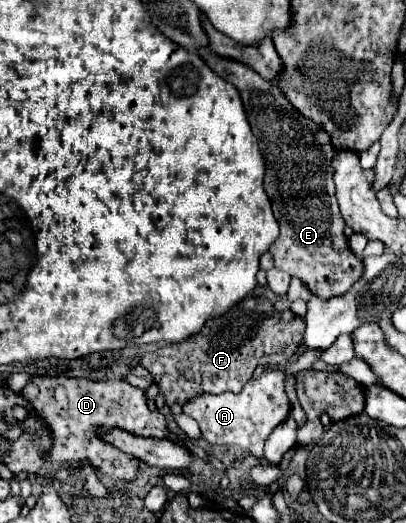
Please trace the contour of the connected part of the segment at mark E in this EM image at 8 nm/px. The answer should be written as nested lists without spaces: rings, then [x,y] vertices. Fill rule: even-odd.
[[[209,49],[199,53],[221,79],[235,85],[241,93],[247,121],[267,163],[265,191],[281,227],[281,235],[269,247],[275,267],[301,279],[317,297],[325,297],[325,293],[341,293],[341,287],[351,287],[351,281],[357,281],[359,275],[363,275],[363,261],[351,253],[343,233],[345,223],[337,207],[331,167],[335,147],[331,145],[329,135],[317,123],[305,119],[281,91],[279,95],[269,95],[269,91],[275,89],[273,83],[265,81],[257,71],[251,71],[251,67],[223,59]]]

